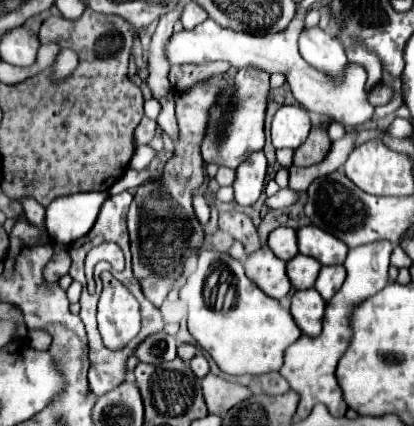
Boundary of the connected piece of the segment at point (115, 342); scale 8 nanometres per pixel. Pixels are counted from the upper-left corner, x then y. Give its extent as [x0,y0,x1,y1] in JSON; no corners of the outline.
[98,273,141,350]

